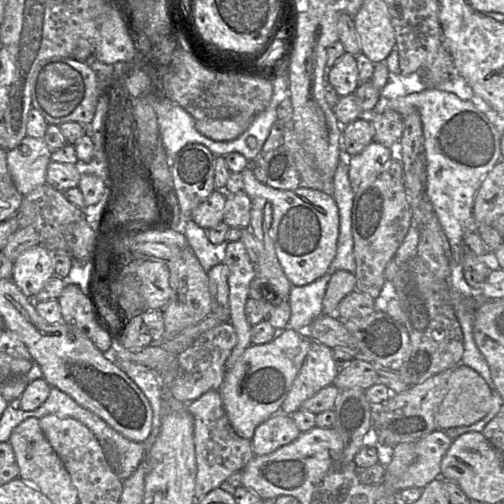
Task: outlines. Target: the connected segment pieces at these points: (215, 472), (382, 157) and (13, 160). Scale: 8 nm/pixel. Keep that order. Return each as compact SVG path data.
M209 390L186 406L193 418L193 439L196 458L194 500L198 501L236 471L242 471L254 457L251 440L241 438L234 431L223 407L218 390Z
M373 141L359 154L352 157L347 157L348 178L351 188L354 191L354 195L358 189L366 188L375 180L375 177L382 171L384 166L391 159L391 156L392 152L390 148L387 148L380 143Z
M26 136L19 148L7 151L7 167L22 196L46 183L50 161L51 153L43 139Z

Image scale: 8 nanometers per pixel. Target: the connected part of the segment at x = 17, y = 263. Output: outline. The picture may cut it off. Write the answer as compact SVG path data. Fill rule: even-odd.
M43 245L32 246L13 261L11 279L22 293L32 299L55 275L52 253Z

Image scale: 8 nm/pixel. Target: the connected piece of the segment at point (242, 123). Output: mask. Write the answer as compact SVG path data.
M239 114L230 119L195 120L195 128L213 141L226 142L237 139L245 132L254 117L252 114Z

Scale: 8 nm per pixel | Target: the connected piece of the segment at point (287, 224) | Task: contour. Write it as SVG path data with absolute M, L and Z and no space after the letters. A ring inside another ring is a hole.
M250 169L242 172L243 191L250 198L264 198L271 204L272 221L269 236L273 242L279 264L293 286L304 286L323 276L336 256L339 236L339 211L331 195L325 192L300 186L296 190L279 190L260 183Z

